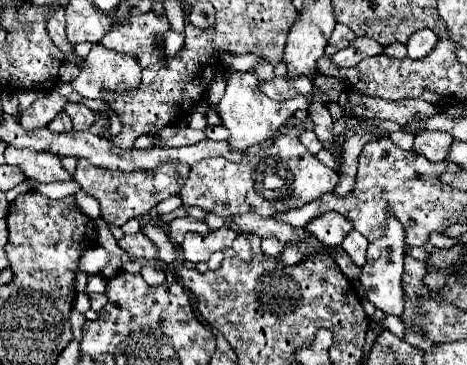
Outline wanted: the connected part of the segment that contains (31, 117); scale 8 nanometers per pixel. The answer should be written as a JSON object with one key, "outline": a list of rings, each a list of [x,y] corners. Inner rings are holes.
{"outline":[[[55,89],[39,93],[37,101],[21,115],[19,123],[25,131],[43,129],[43,127],[49,125],[49,121],[53,121],[57,117],[59,111],[63,111],[65,103],[67,103],[67,99],[61,97]]]}

